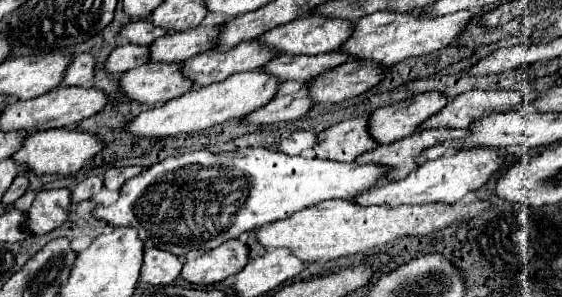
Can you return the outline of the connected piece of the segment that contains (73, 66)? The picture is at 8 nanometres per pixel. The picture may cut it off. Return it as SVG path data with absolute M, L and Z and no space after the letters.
M81 54L67 64L67 70L63 74L63 86L89 86L93 80L93 66L95 60L91 54Z

